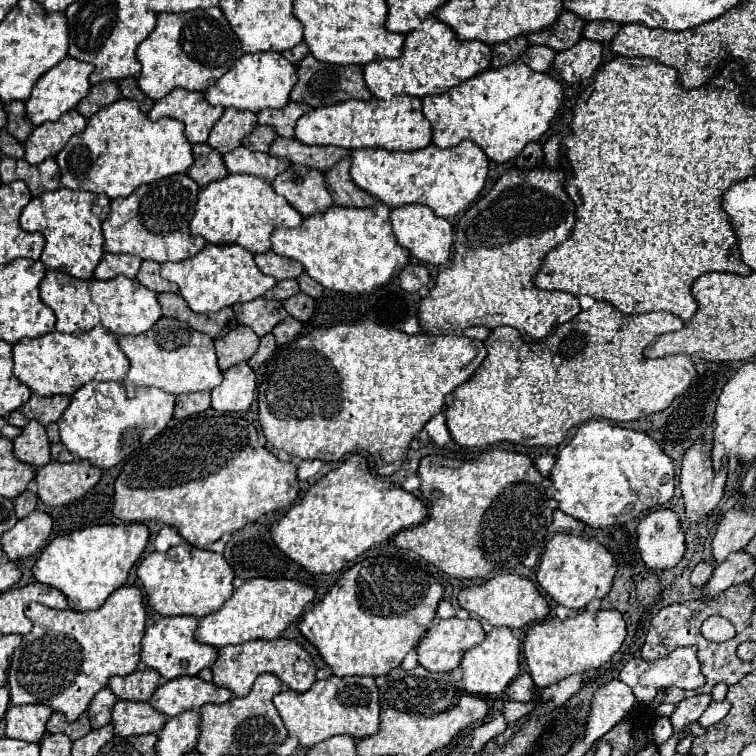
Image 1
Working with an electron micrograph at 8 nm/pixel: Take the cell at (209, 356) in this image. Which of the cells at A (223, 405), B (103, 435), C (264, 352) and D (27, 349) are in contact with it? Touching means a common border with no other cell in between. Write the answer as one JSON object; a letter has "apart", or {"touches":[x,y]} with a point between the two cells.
{"A":{"touches":[220,383]},"B":{"touches":[154,387]},"C":"apart","D":{"touches":[125,357]}}

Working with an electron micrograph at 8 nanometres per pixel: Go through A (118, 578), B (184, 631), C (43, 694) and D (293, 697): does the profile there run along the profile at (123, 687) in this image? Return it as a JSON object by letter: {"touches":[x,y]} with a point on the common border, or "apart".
{"A":"apart","B":{"touches":[153,669]},"C":{"touches":[121,675]},"D":"apart"}

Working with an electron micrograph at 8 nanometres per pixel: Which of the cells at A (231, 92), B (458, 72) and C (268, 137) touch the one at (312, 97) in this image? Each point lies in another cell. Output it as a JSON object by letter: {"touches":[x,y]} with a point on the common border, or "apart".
{"A":{"touches":[294,83]},"B":{"touches":[365,82]},"C":"apart"}

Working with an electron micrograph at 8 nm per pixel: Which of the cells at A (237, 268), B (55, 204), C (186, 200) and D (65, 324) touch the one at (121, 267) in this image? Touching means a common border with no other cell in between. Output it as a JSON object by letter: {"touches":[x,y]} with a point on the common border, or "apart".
{"A":"apart","B":{"touches":[97,264]},"C":{"touches":[125,253]},"D":{"touches":[114,277]}}

